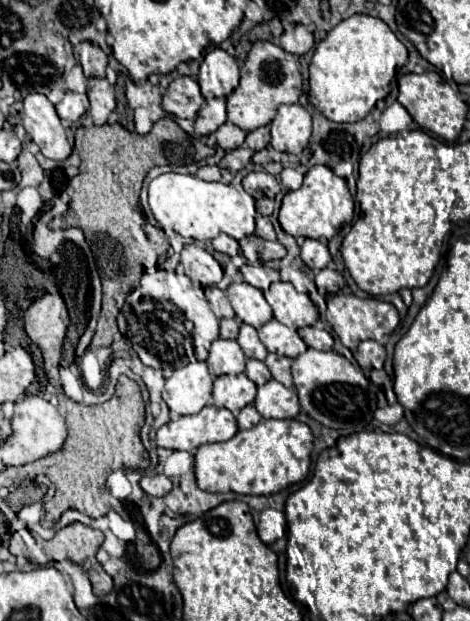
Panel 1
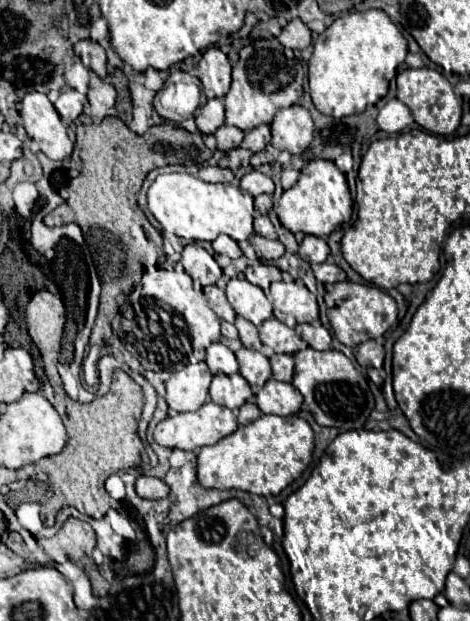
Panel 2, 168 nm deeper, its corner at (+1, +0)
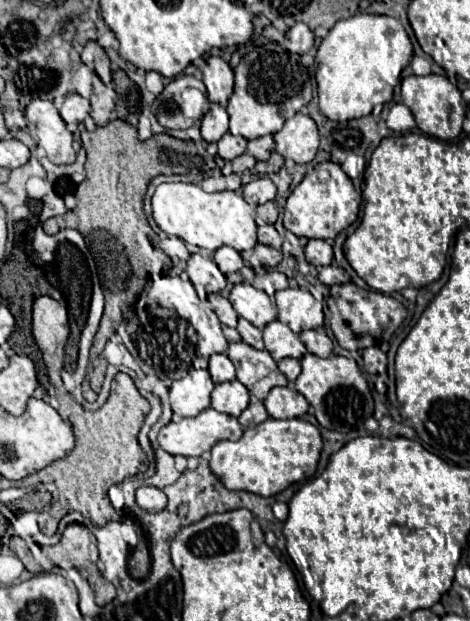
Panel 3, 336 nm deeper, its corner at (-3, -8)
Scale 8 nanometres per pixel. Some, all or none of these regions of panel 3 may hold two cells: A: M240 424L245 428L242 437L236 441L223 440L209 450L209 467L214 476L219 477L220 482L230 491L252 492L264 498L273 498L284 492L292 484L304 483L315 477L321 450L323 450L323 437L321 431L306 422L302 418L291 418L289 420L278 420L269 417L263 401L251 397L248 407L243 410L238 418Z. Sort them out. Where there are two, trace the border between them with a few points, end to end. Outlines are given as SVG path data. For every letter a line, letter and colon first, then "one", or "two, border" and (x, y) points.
A: two, border (268, 416), (254, 427), (245, 429)

